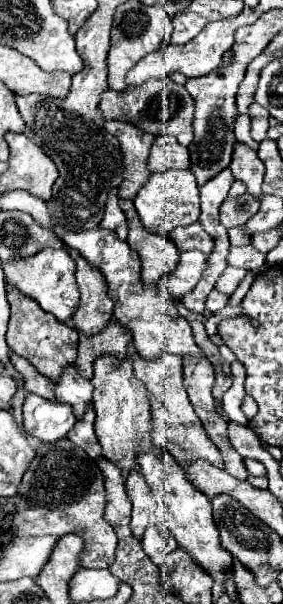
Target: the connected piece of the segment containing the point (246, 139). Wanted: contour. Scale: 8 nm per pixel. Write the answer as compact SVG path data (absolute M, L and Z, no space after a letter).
M238 115L234 131L236 131L236 139L242 141L244 145L250 145L254 151L260 147L260 143L254 141L252 135L250 135L250 117L248 115Z

